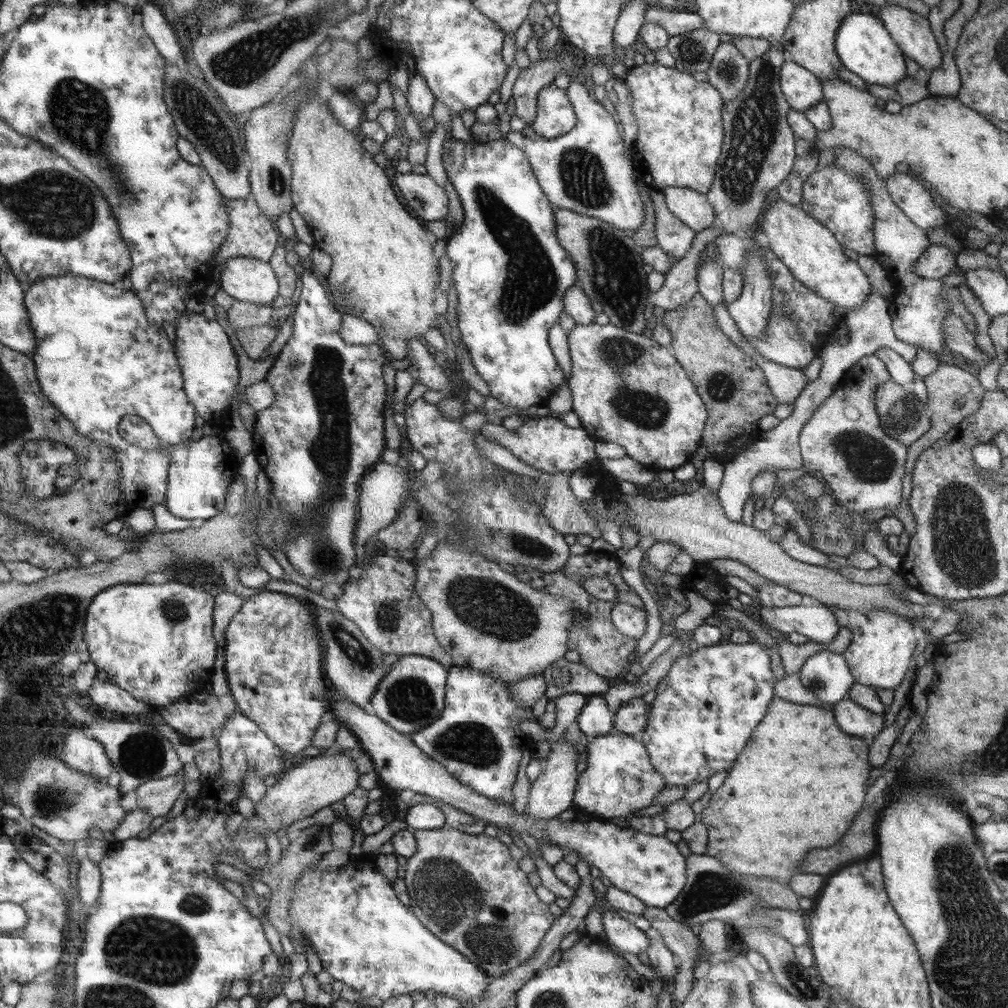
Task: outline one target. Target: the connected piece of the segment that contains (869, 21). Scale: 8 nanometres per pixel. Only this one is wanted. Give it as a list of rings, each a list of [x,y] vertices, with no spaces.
[[[850,12],[835,34],[835,51],[842,65],[868,84],[895,88],[907,75],[906,56],[875,14]]]

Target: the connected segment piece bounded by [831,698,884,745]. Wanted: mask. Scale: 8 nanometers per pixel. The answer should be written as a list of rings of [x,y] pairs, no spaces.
[[[850,698],[840,699],[831,711],[846,734],[861,738],[868,745],[884,727],[884,714],[866,710]]]

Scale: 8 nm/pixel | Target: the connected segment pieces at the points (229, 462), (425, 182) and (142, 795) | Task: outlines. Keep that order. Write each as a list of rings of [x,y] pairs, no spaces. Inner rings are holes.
[[[202,435],[199,440],[181,442],[169,448],[168,499],[166,508],[184,520],[208,520],[225,510],[229,484],[240,462],[225,438]]]
[[[414,172],[394,176],[394,187],[398,189],[398,198],[410,206],[410,214],[424,221],[444,220],[448,214],[448,196],[444,188],[432,180],[428,174]]]
[[[180,775],[165,776],[156,780],[143,780],[136,789],[138,809],[146,809],[154,818],[168,814],[175,800],[185,790]]]

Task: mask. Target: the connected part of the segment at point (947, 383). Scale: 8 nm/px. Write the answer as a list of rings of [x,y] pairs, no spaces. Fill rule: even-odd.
[[[942,358],[934,374],[923,377],[928,392],[928,409],[930,411],[931,427],[926,434],[908,446],[906,460],[904,463],[904,474],[911,475],[916,465],[918,455],[926,450],[926,447],[940,440],[946,433],[954,428],[964,418],[974,414],[981,407],[981,400],[985,393],[984,387],[980,384],[977,376],[958,367],[953,362]]]

